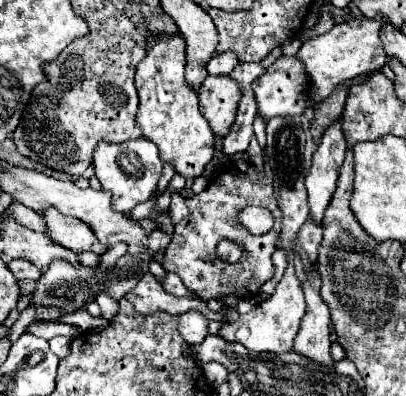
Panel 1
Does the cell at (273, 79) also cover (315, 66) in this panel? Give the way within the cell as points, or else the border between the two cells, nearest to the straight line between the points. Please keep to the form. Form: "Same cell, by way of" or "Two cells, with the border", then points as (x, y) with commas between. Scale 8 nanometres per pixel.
Two cells, with the border (297, 56), (300, 59), (300, 62), (302, 62), (303, 67), (305, 67), (307, 72), (307, 79), (309, 84), (308, 100), (312, 103), (312, 107)

